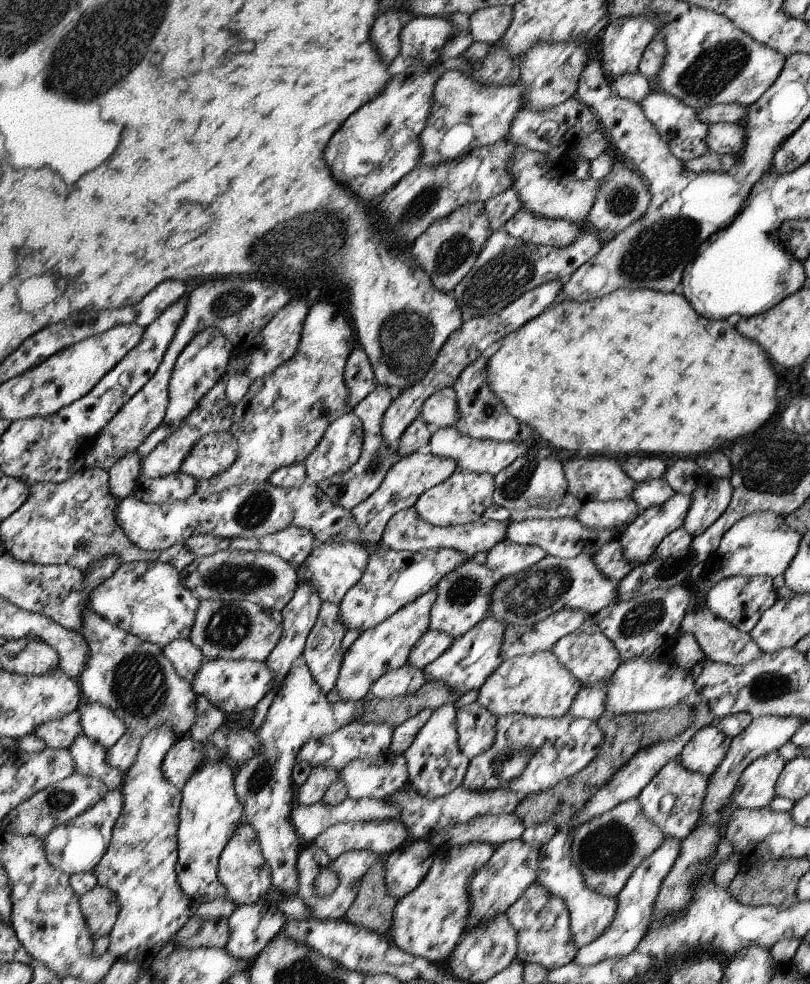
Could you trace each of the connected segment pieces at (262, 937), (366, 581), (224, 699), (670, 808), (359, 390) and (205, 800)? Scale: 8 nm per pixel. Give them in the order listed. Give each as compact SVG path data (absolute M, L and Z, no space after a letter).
M260 901L237 906L236 910L229 916L228 922L230 934L225 946L226 950L233 957L253 964L259 952L281 932L286 918L276 905Z
M380 546L371 554L359 582L348 590L339 604L343 624L347 626L347 631L358 630L360 633L375 627L406 604L436 588L446 575L450 575L468 558L466 553L454 549L395 551Z
M206 659L202 664L202 670L198 672L195 679L190 681L196 695L202 695L208 699L216 708L219 708L227 716L238 715L246 711L248 708L254 708L256 704L267 695L268 691L278 689L275 688L275 673L272 673L265 661L251 661L248 659Z
M672 760L656 773L656 776L642 789L637 799L648 820L656 823L666 837L684 840L699 823L708 781L709 778L704 773L689 771L678 760Z
M362 348L350 353L345 364L344 382L349 390L349 412L372 392L376 385L373 366Z
M205 758L181 790L175 869L180 888L195 906L227 896L227 888L218 877L218 857L239 824L245 821L243 804L234 792L234 785L228 763L209 762Z

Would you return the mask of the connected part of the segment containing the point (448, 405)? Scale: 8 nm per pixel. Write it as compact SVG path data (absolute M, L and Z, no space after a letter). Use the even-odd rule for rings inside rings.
M445 388L430 396L419 417L433 429L454 427L459 419L458 394L455 389Z

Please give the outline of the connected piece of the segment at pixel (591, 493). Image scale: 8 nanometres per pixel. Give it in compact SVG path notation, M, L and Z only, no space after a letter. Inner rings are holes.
M602 456L572 458L563 464L567 480L567 493L582 503L588 501L617 501L630 498L638 483L630 478L615 459Z

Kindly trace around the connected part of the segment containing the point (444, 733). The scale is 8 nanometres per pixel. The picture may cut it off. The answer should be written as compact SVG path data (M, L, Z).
M454 705L435 708L426 724L417 732L412 744L403 752L410 773L410 786L423 797L438 798L450 794L463 784L469 758L460 750Z

